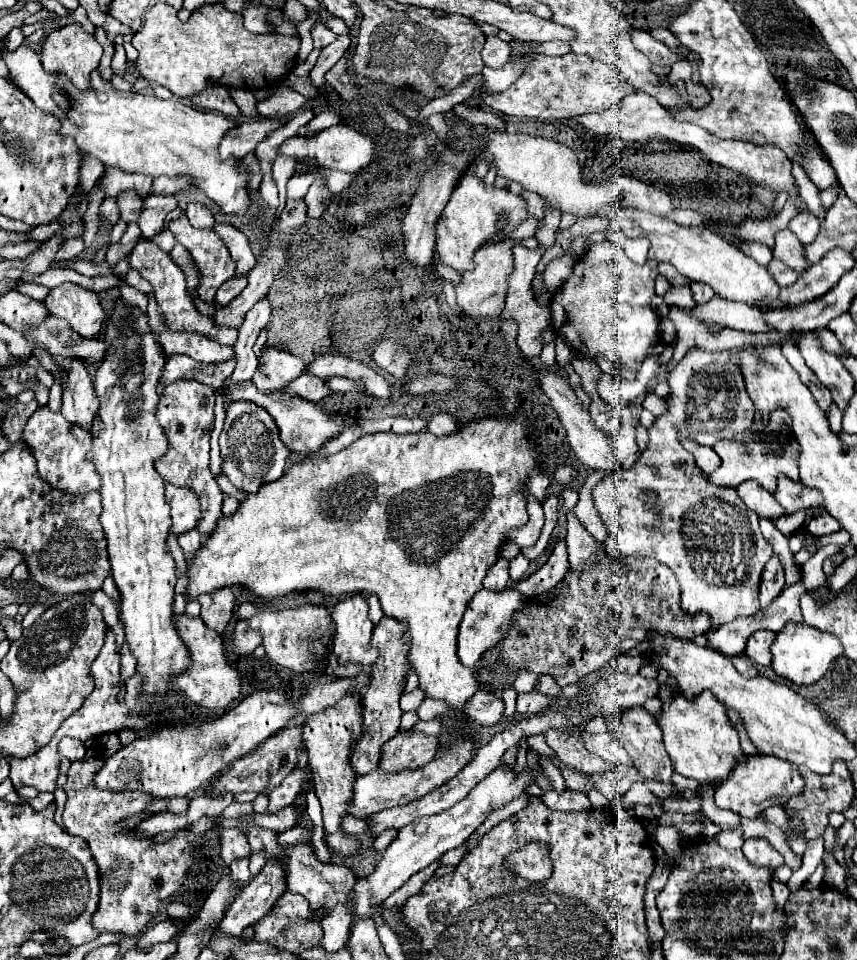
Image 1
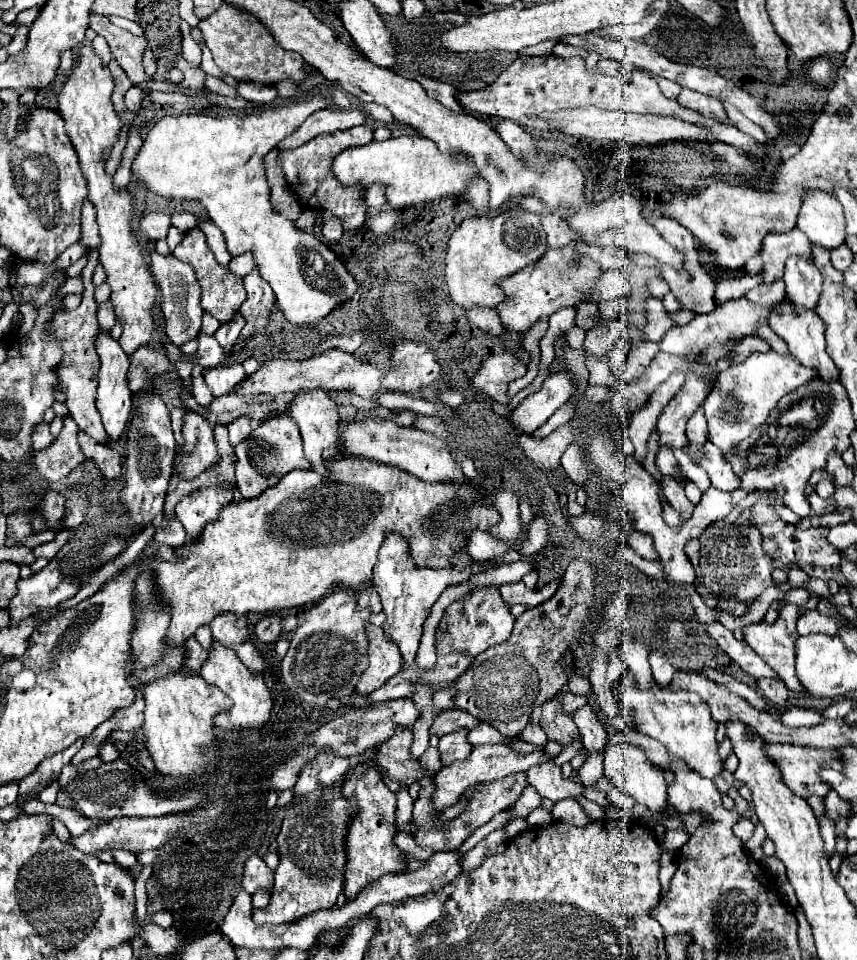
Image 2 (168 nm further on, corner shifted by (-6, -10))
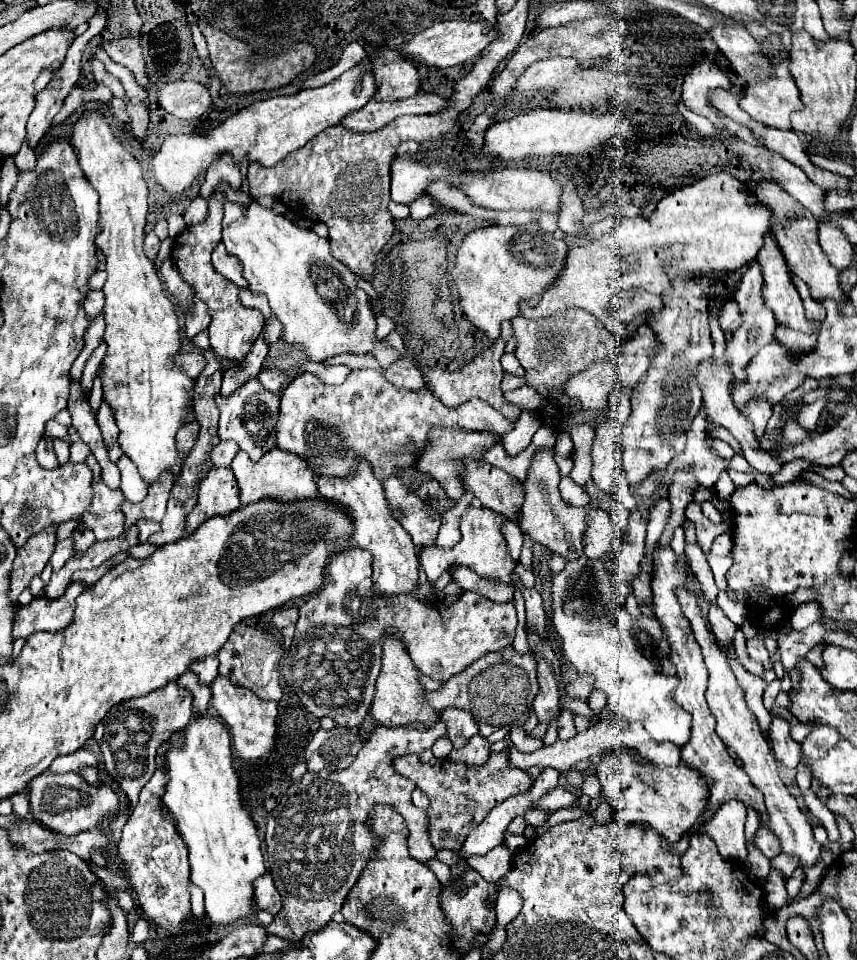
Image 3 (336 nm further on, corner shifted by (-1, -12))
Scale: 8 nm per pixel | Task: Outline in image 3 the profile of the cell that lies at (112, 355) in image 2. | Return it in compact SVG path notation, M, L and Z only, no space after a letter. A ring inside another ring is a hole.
M107 402L101 404L99 408L99 414L97 414L97 422L99 422L99 428L101 428L101 434L103 434L103 440L105 440L105 448L109 452L109 460L111 462L119 462L119 458L123 456L123 450L117 442L117 436L119 436L119 428L115 424L115 416L113 416L113 410L107 406Z

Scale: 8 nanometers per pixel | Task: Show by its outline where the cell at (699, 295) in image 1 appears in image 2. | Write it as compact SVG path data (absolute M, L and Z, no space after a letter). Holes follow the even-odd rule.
M756 272L756 274L748 274L742 278L722 278L716 284L716 296L714 302L726 302L730 298L740 298L744 296L748 290L752 290L754 286L763 283L763 272Z

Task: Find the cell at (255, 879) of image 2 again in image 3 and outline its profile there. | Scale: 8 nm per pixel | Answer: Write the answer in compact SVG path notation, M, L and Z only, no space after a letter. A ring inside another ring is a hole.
M269 874L259 876L255 880L255 902L257 902L257 906L261 910L265 910L265 912L269 912L273 916L283 908L281 896L279 896L279 892L277 892L277 888L275 888Z

